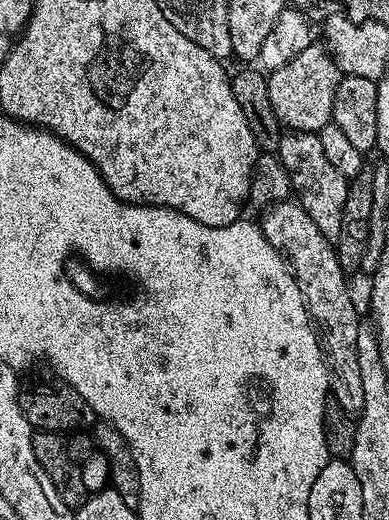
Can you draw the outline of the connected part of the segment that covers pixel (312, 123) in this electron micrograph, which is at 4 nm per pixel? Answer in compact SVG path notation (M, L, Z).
M310 42L307 50L295 54L287 66L279 66L279 70L268 73L267 94L271 94L271 106L282 129L318 133L323 126L330 124L335 106L335 89L339 87L342 75L321 42Z

